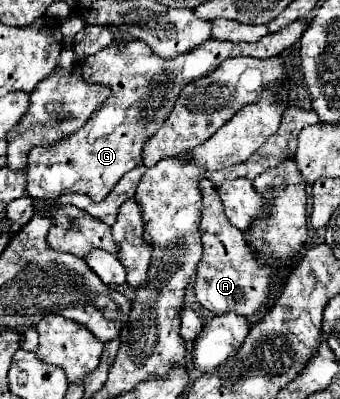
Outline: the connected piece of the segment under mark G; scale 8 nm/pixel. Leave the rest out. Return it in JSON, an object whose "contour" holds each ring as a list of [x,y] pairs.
{"contour":[[[294,21],[282,31],[270,33],[256,43],[232,43],[210,39],[188,53],[182,53],[176,59],[160,59],[144,45],[144,41],[130,41],[124,49],[116,49],[116,45],[108,45],[86,57],[80,63],[84,81],[92,81],[98,85],[110,87],[110,97],[104,101],[96,113],[84,123],[84,127],[72,137],[64,137],[56,145],[36,147],[28,153],[28,187],[26,193],[34,199],[56,199],[62,193],[78,191],[86,193],[92,199],[104,199],[114,185],[120,181],[124,173],[142,165],[142,145],[144,141],[158,131],[160,123],[170,113],[180,89],[200,77],[212,73],[224,59],[236,55],[248,55],[256,59],[276,57],[280,51],[292,47],[300,35],[304,33],[306,23]]]}

